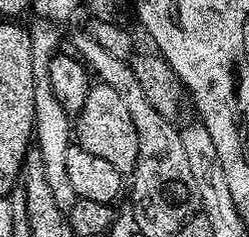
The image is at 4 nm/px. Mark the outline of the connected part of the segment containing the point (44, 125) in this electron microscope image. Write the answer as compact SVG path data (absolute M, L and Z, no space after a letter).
M37 24L29 28L31 38L31 54L33 55L33 69L35 70L35 148L43 158L43 170L47 174L47 182L51 185L51 194L55 197L55 206L68 213L71 206L79 197L67 178L67 150L71 147L71 117L63 105L55 98L55 90L51 90L49 81L49 63L58 51L57 28L53 24Z

